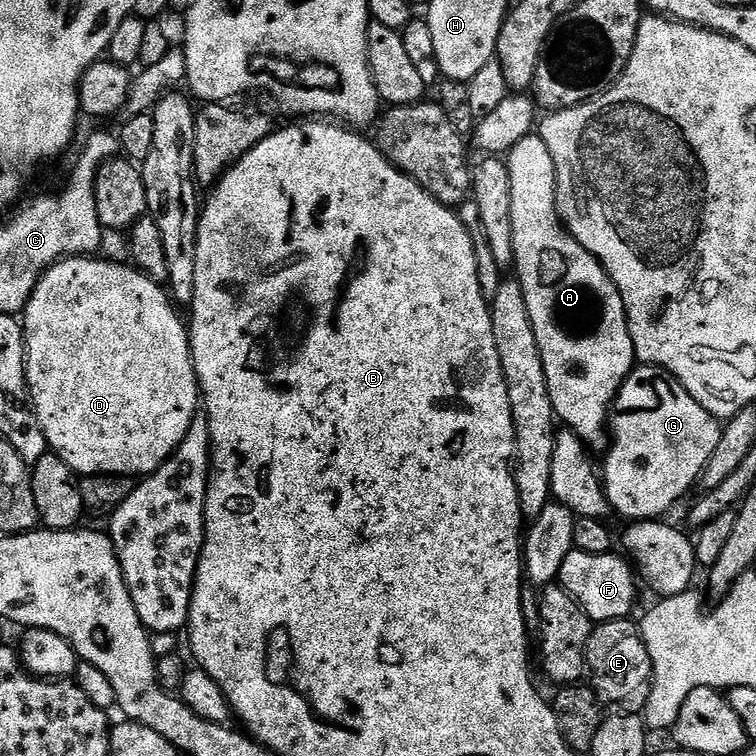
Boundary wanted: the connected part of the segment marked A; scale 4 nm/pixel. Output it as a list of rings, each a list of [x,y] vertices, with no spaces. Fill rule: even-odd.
[[[533,134],[522,138],[518,146],[514,146],[506,154],[506,163],[510,170],[510,214],[514,222],[514,261],[515,275],[518,277],[522,290],[526,294],[526,310],[530,310],[530,322],[534,326],[534,338],[538,338],[538,350],[542,354],[542,366],[546,366],[546,386],[550,394],[550,402],[556,411],[557,421],[565,429],[572,431],[577,438],[584,441],[588,446],[593,444],[603,445],[606,440],[606,425],[610,420],[612,401],[620,393],[620,387],[624,385],[624,379],[631,374],[637,363],[634,342],[630,338],[628,329],[628,315],[624,309],[622,298],[614,286],[614,282],[606,274],[606,270],[598,261],[583,248],[582,245],[568,233],[564,227],[559,212],[556,211],[556,171],[554,170],[554,158],[550,158],[550,150],[540,135]]]

